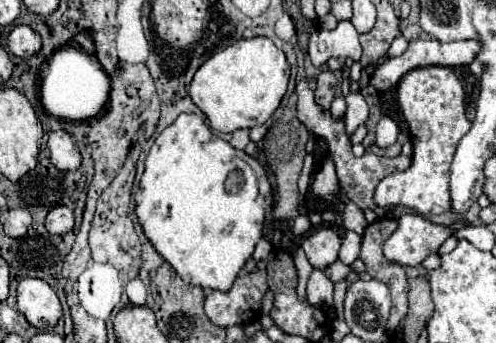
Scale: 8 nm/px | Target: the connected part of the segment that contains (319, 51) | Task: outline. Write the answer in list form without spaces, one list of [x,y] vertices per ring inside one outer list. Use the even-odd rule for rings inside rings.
[[[339,20],[335,30],[317,30],[309,40],[309,58],[313,66],[323,66],[329,58],[351,58],[359,62],[361,44],[355,26],[349,20]]]

